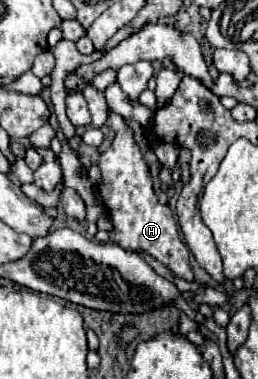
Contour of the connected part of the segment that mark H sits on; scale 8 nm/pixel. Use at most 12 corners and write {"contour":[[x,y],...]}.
{"contour":[[120,114],[100,156],[110,240],[192,282],[190,250]]}

